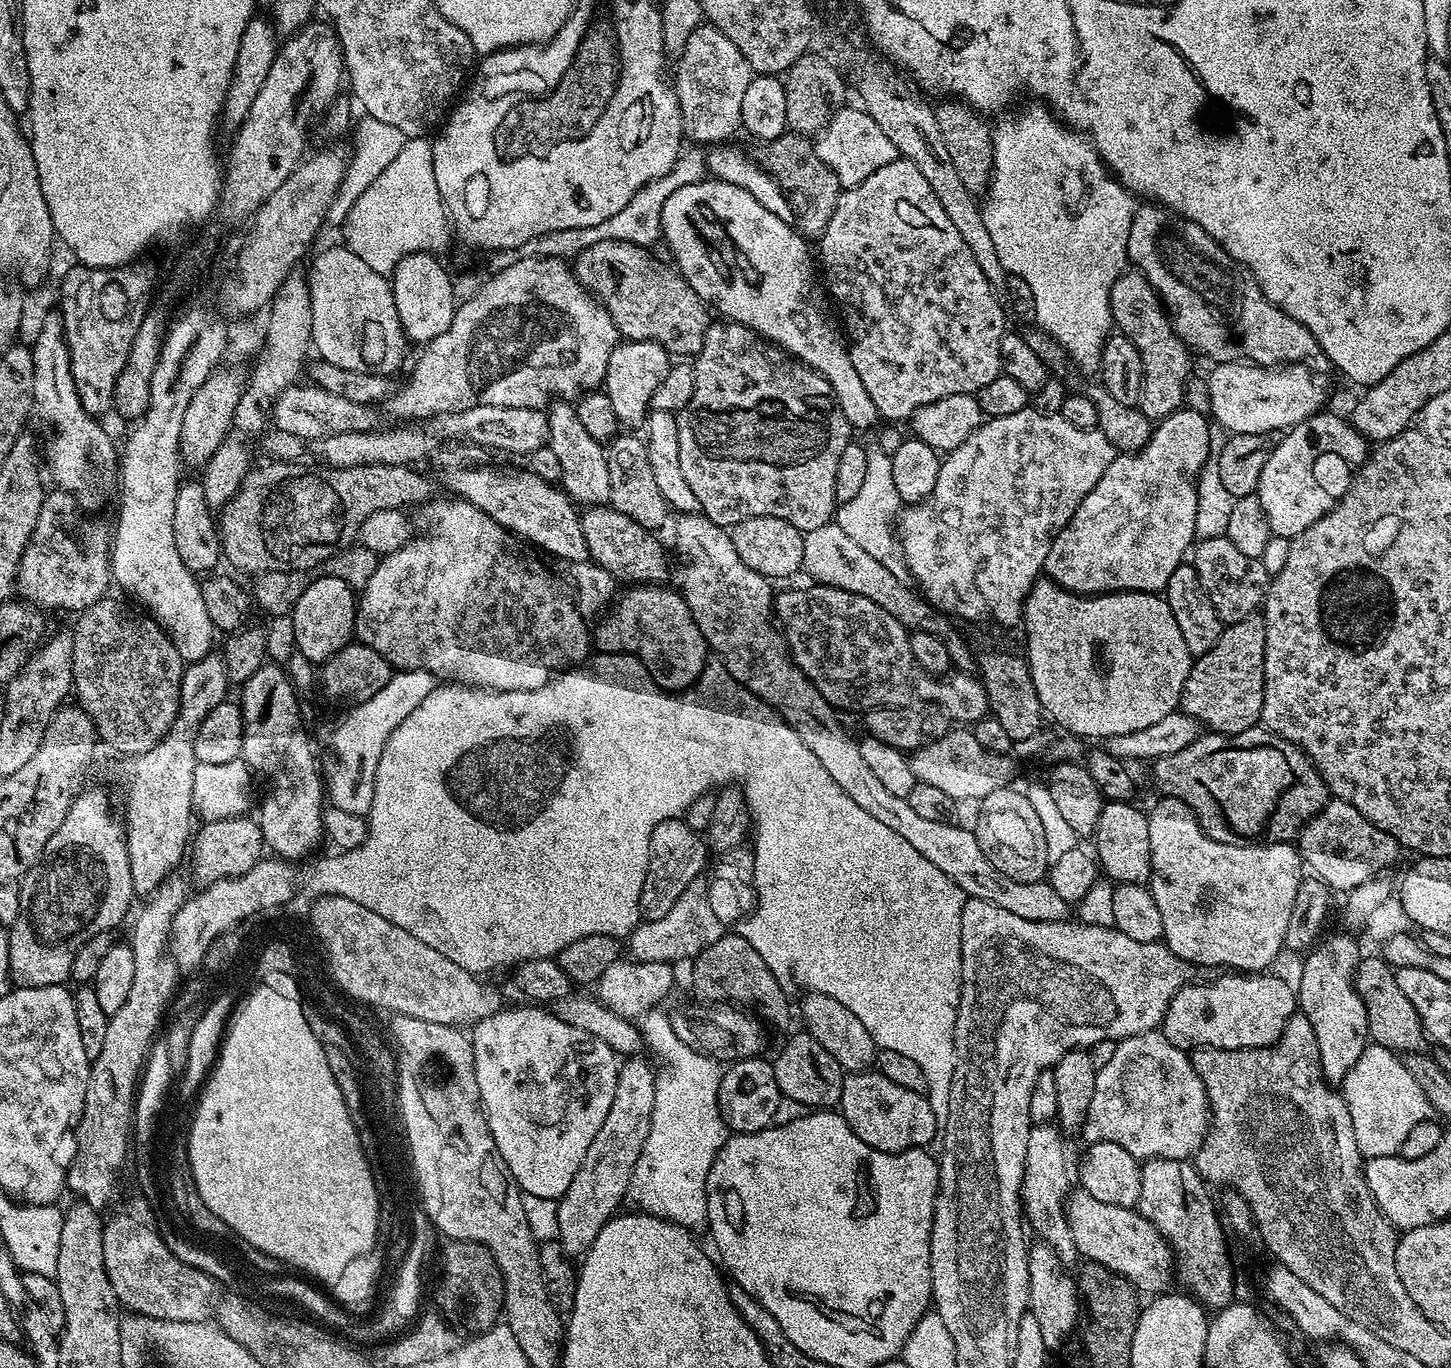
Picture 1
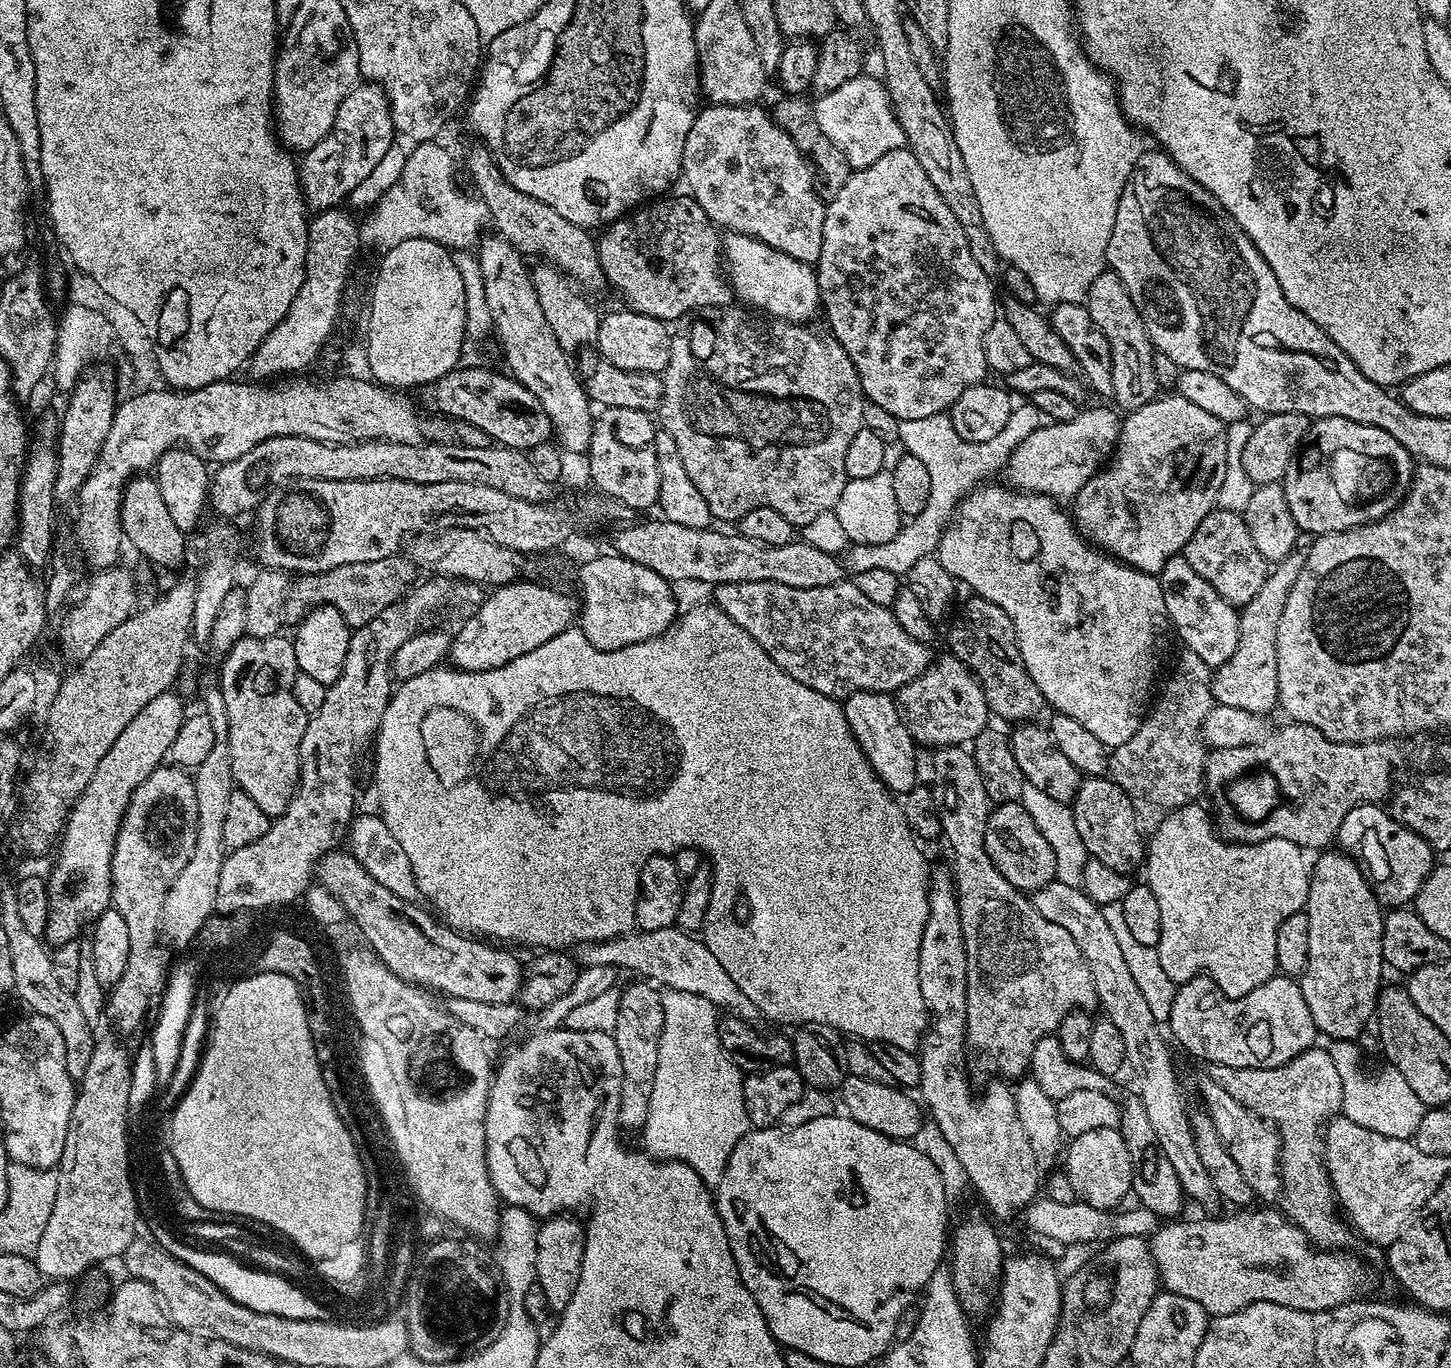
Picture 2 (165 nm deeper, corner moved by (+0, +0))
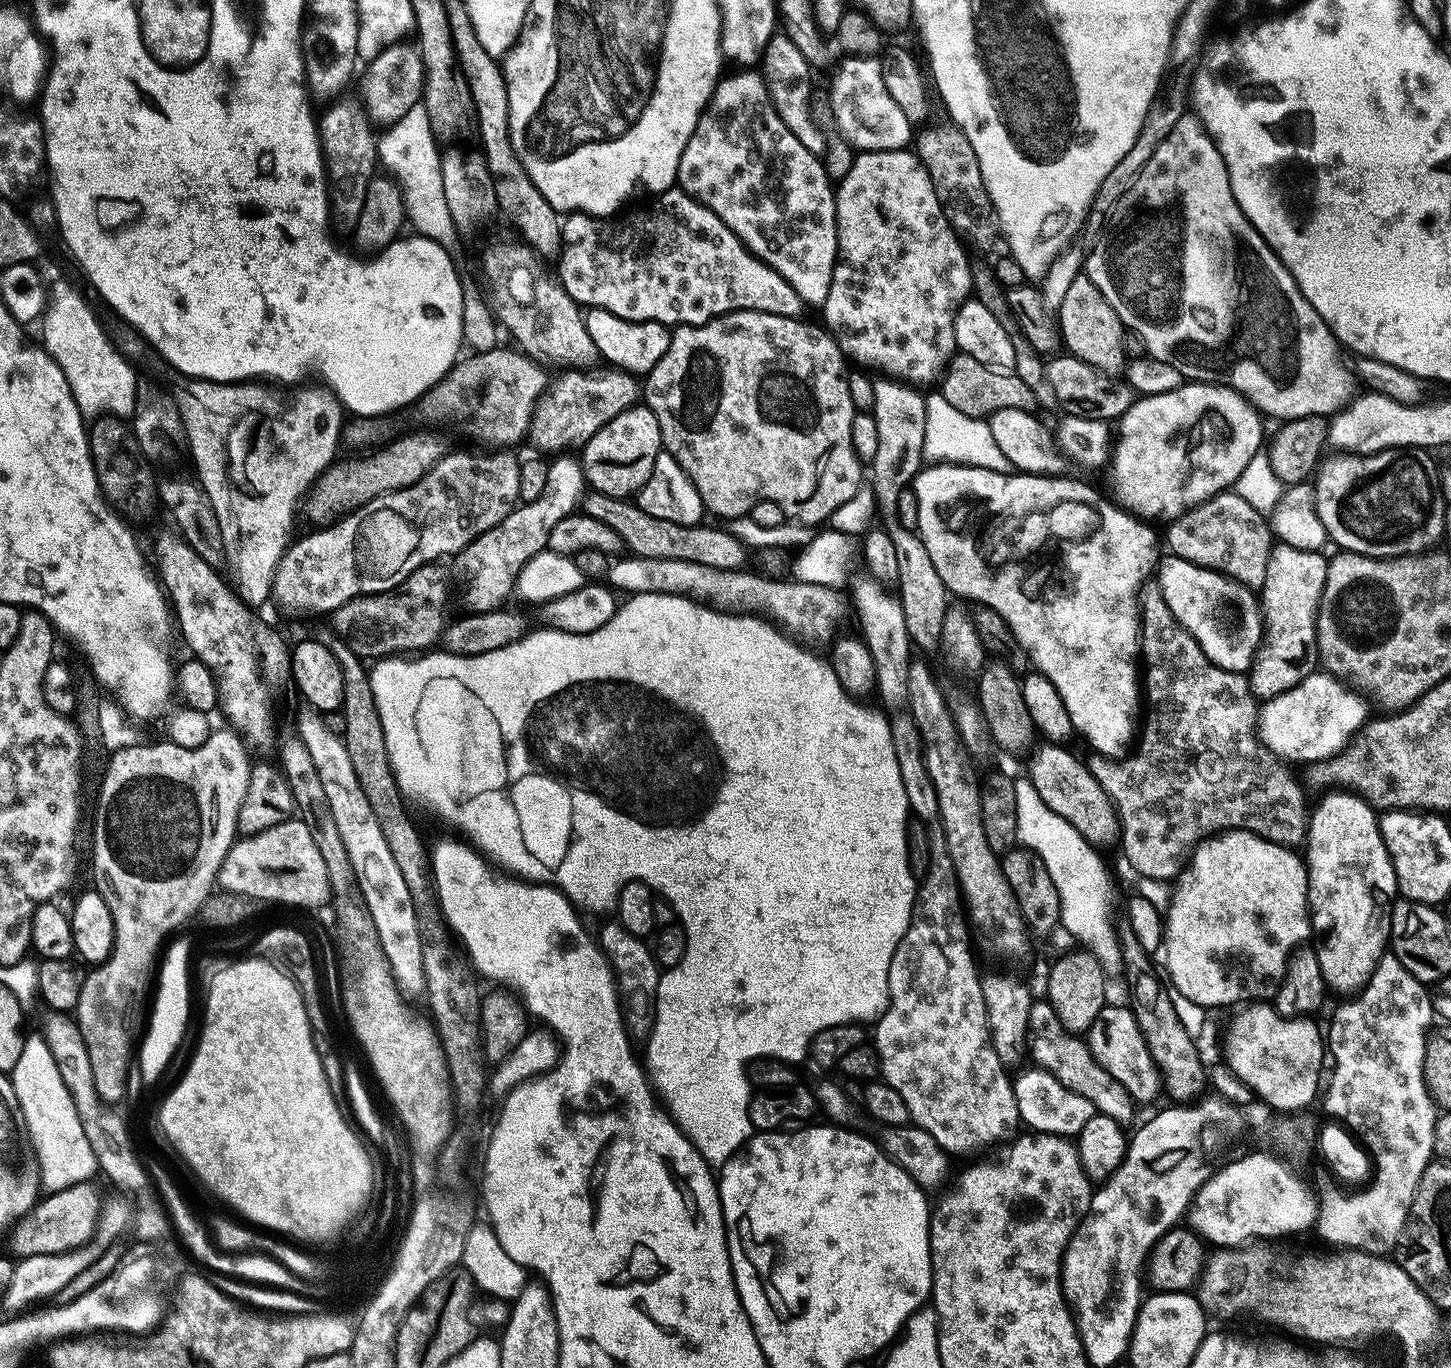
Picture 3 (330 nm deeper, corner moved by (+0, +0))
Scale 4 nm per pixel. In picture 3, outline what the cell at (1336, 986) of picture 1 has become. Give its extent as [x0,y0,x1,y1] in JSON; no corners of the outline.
[1306,790,1398,994]

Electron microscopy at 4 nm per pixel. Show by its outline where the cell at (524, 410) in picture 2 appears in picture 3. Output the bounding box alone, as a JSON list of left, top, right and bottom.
[527,370,641,454]

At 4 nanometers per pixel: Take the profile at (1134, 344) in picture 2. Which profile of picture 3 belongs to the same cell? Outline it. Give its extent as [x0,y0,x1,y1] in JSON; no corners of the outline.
[1058,274,1125,376]

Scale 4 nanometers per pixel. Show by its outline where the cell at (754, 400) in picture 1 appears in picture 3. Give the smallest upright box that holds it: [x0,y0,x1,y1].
[642,312,862,526]

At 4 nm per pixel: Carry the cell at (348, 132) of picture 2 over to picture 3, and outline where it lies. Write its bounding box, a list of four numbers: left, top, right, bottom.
[359,42,424,126]

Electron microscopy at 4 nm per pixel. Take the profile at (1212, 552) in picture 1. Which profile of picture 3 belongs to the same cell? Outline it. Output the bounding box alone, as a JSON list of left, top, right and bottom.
[1166,490,1274,590]

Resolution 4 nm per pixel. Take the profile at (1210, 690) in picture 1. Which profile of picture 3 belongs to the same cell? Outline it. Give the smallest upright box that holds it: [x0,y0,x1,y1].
[1246,543,1328,696]

